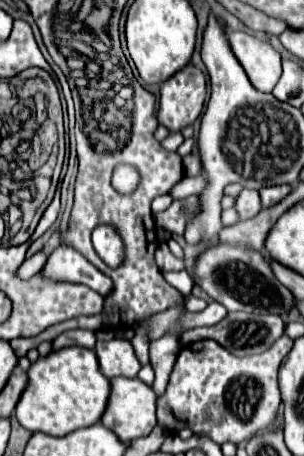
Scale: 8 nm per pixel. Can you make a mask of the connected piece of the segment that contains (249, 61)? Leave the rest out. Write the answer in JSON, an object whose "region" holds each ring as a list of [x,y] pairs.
{"region":[[[226,30],[226,38],[236,60],[244,66],[244,72],[256,90],[272,92],[282,74],[280,54],[268,42],[244,32]]]}

